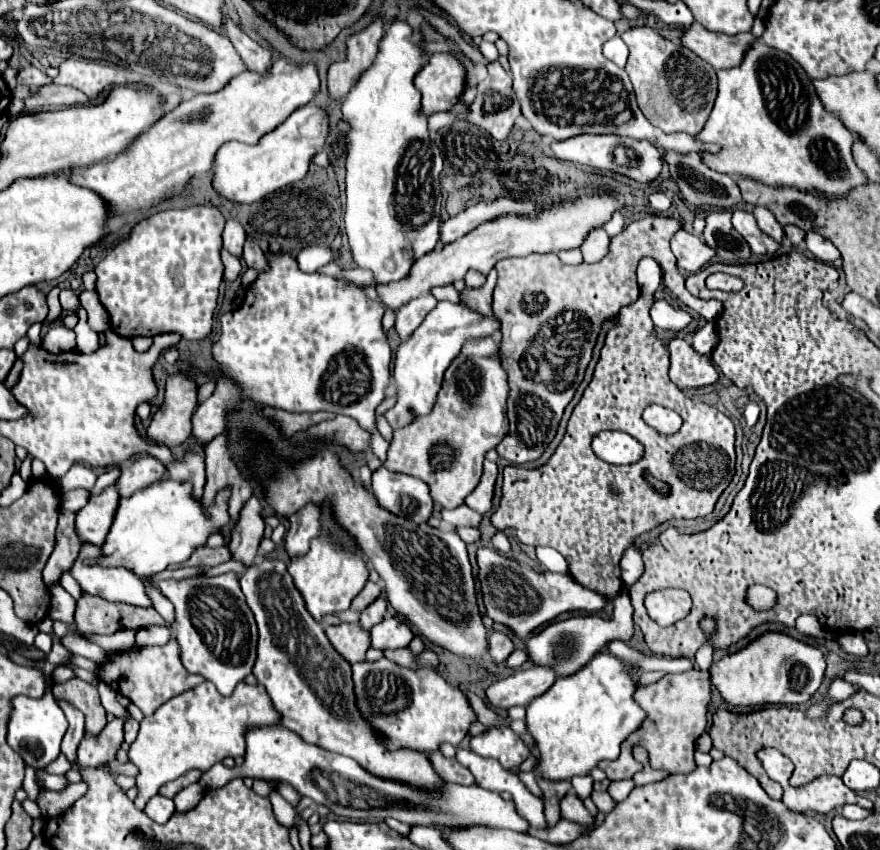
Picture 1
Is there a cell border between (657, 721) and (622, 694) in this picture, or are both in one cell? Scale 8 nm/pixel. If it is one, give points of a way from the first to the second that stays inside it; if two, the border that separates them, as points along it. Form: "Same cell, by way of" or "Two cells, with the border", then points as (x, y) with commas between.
Two cells, with the border (623, 745), (633, 733), (636, 733), (636, 730), (643, 726), (644, 720), (647, 718), (647, 712), (636, 702), (635, 693), (637, 689)

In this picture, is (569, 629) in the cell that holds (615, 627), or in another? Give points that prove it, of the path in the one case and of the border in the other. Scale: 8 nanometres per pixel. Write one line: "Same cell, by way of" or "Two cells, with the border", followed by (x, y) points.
Same cell, by way of (592, 623)

